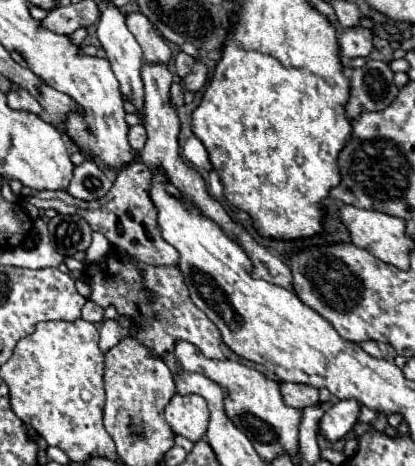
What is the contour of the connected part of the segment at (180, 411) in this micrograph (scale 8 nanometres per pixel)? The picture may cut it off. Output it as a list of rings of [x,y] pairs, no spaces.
[[[175,394],[165,408],[165,420],[169,422],[175,434],[181,434],[191,442],[197,442],[207,432],[209,424],[207,402],[199,394],[187,394],[187,396]]]

